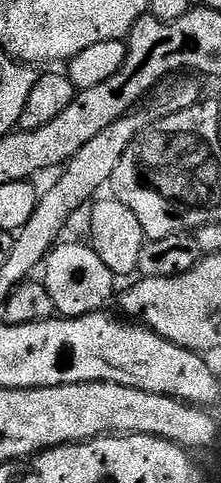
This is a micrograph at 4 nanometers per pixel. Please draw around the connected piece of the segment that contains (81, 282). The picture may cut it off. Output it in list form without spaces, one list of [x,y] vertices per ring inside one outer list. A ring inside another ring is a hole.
[[[64,240],[53,246],[44,259],[42,281],[50,292],[50,300],[54,300],[55,313],[62,318],[77,318],[104,310],[112,298],[112,289],[118,278],[110,272],[110,268],[106,268],[106,264],[102,264],[102,256],[98,256],[91,245]]]

